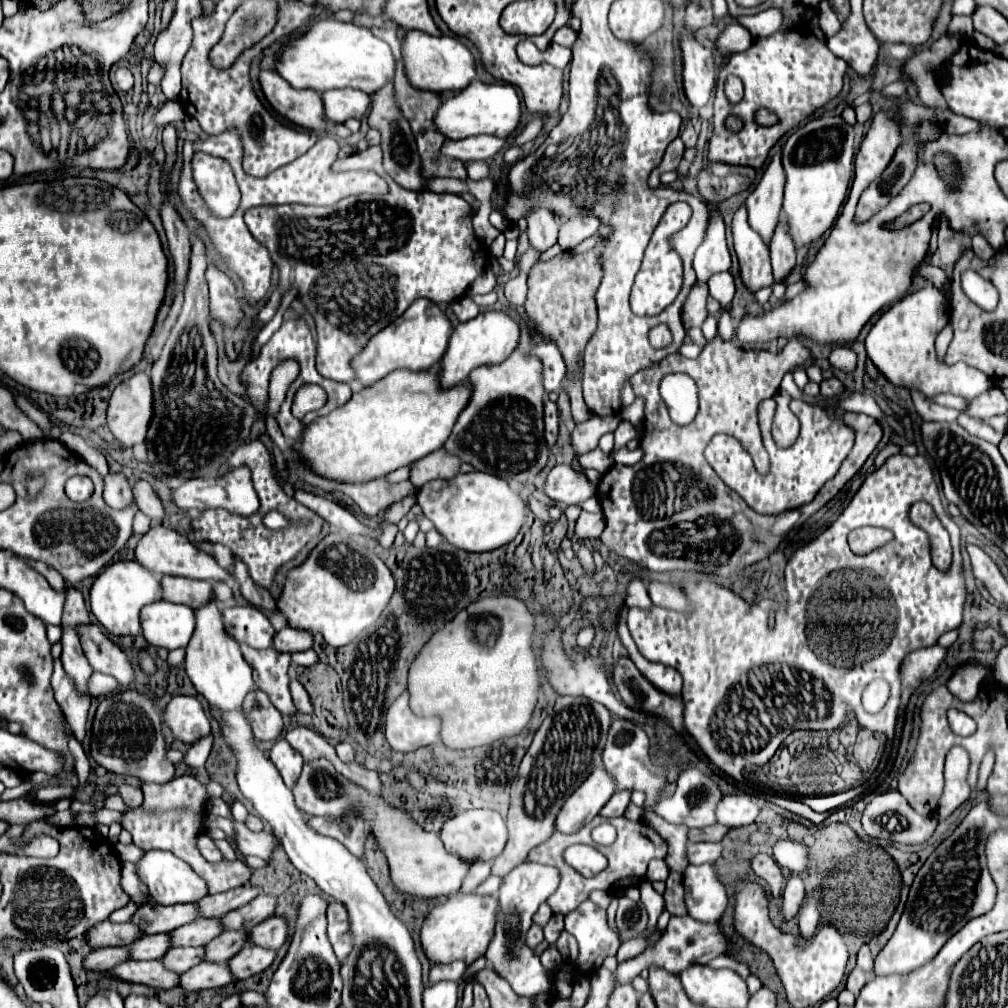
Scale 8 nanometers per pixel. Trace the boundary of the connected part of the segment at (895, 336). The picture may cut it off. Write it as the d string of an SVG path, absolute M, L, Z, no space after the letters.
M926 286L914 294L904 296L900 302L896 302L890 310L886 310L878 318L878 322L866 336L868 358L894 386L918 390L928 398L942 392L950 392L966 400L972 400L974 396L986 392L992 386L992 380L984 372L978 372L968 364L948 366L936 356L934 338L946 324L948 324L948 302L944 294L940 294L940 290L934 286Z

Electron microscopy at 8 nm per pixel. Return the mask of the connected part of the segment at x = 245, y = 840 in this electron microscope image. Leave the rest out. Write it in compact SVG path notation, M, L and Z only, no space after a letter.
M234 824L234 826L236 826L236 832L238 832L236 848L244 856L258 856L258 858L268 860L274 854L274 850L280 846L280 840L272 832L254 834L242 824Z

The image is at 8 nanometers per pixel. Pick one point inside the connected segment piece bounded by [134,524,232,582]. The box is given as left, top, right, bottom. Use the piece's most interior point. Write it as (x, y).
(163, 551)

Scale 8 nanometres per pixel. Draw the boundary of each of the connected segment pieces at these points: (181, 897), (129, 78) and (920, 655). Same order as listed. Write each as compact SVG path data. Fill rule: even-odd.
M164 850L146 852L146 856L138 862L138 874L148 884L152 898L160 904L188 904L208 894L206 880L200 878L184 860L180 860L172 852L164 852Z
M119 68L114 74L114 83L122 92L128 92L133 88L134 78L128 68Z
M940 646L920 648L910 652L900 664L900 680L902 680L902 706L908 704L910 694L913 694L922 682L927 680L938 668L946 650Z

